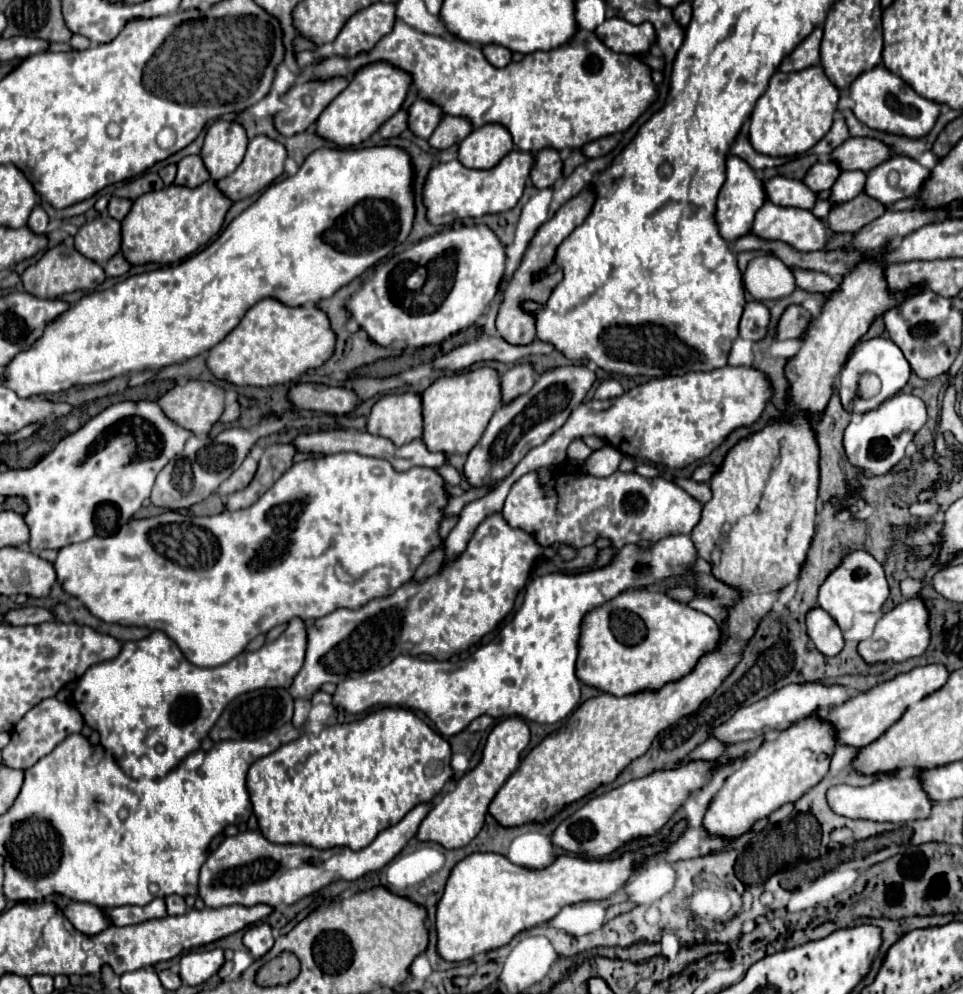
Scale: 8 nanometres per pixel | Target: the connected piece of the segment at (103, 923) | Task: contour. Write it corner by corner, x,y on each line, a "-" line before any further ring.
70,902
64,908
64,916
72,922
72,926
88,936
102,932
110,926
110,920
104,916
104,912
88,902

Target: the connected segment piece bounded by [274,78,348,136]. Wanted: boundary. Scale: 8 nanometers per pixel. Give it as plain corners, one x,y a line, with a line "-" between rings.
330,78
326,82
300,82
294,84
284,96
282,102
286,110
274,116
274,128
282,136
294,136
304,132
310,124
316,122
320,112
348,86
346,78

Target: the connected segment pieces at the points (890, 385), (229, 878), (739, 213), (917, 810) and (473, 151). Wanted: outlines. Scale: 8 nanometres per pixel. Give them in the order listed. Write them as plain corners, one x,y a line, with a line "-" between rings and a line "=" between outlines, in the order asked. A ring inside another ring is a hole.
872,338
872,340
866,340
862,344
858,344
854,348
854,352
850,354
848,362
844,364
842,372
840,372
840,382
838,382
838,394
840,394
840,402
842,402
842,408
850,414
864,414
864,412
870,412
870,410
876,410
882,402
886,402
888,398
896,396
908,382
910,378
910,364
908,360
904,358
902,350
888,338
-
862,374
876,374
880,378
880,392
872,398
860,398
860,376
=
430,804
414,806
398,824
380,832
370,846
358,852
350,848
318,850
306,844
274,844
260,832
240,832
236,836
228,836
202,866
198,896
208,908
222,908
230,904
240,904
246,908
268,904
276,908
278,904
294,904
334,880
356,880
386,866
416,836
428,810
=
728,156
728,160
726,160
726,182
720,188
718,206
716,206
716,220
720,226
720,236
728,242
734,242
740,236
748,234
748,230
752,228
752,220
764,202
766,202
766,194
764,194
762,180
756,178
754,170
744,160
740,160
738,156
=
912,774
878,778
870,786
864,786
864,788
838,784
826,792
826,800
828,800
828,806
832,808
832,812
836,812
844,818
878,820
878,822
908,822
908,820
928,818
930,808
932,808
932,800
924,794
918,778
=
484,124
482,128
472,130
460,142
458,160
466,168
488,170
494,168
512,150
512,136
502,124

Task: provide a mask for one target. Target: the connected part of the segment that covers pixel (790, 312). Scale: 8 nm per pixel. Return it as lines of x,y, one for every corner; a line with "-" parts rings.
788,306
776,326
776,340
788,340
788,338
798,338
804,334
808,322
812,320
812,314
804,310
802,306

